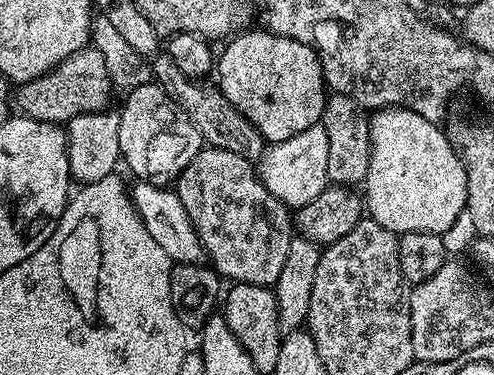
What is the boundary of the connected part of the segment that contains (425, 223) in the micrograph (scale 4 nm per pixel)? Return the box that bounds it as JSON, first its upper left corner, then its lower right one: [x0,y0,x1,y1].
[364,108,466,235]

